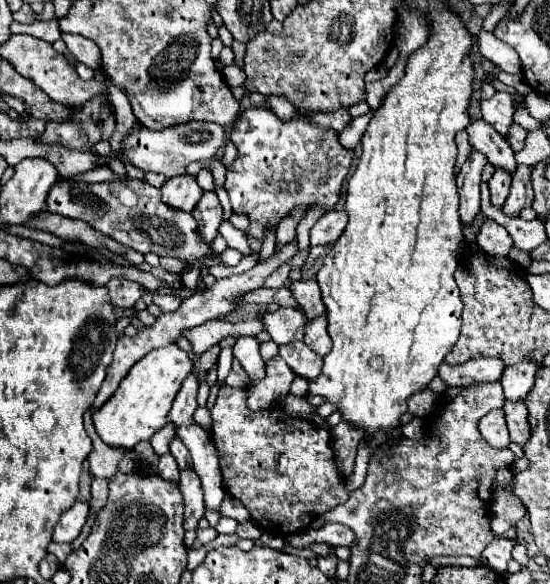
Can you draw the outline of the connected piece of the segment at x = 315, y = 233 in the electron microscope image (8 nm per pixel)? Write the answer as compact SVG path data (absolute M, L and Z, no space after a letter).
M330 210L326 212L310 230L310 244L318 246L318 244L334 244L338 240L338 236L344 232L348 222L348 216L344 210Z

